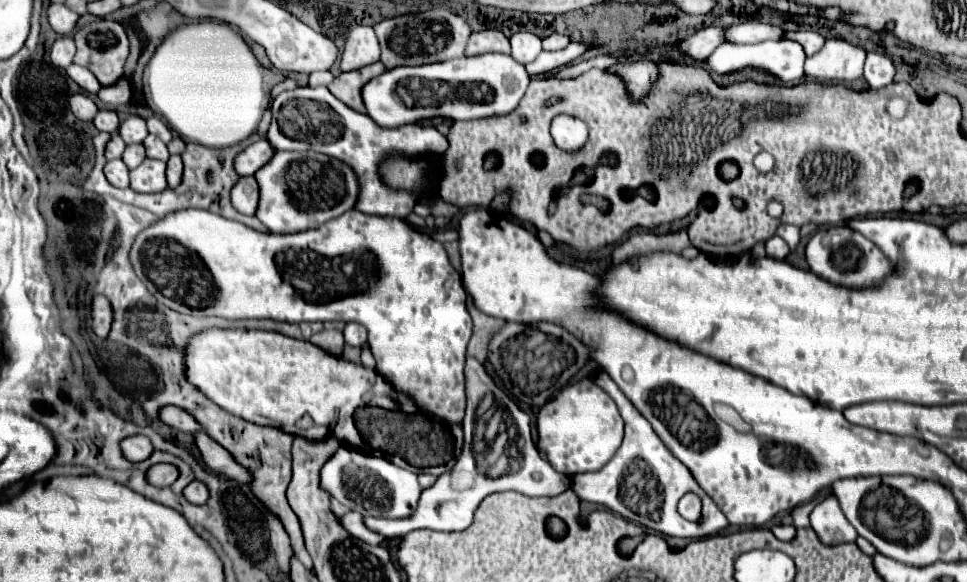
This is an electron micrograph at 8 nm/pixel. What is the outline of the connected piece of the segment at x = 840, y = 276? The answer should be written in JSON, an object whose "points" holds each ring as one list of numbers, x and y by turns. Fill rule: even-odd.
{"points":[[848,225,830,227,830,229,814,233,810,241,806,243,806,261,810,265,810,271,816,273,818,277,834,285,844,285,852,289,872,287,892,273,892,265,882,255,882,251,878,251,876,245,872,245,860,233,852,231]]}

